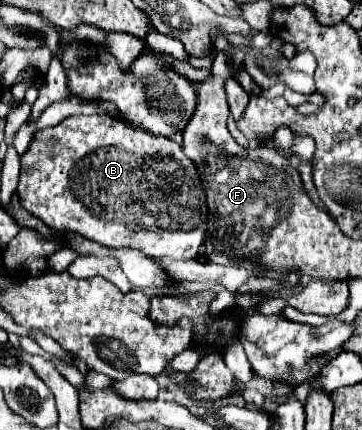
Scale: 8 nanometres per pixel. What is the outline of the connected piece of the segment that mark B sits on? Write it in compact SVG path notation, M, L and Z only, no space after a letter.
M69 116L63 122L59 122L53 128L45 128L39 130L27 152L21 156L21 176L19 176L19 186L17 186L17 194L19 194L19 202L21 206L37 216L39 220L43 220L49 228L53 230L73 230L75 234L81 234L101 246L109 246L109 248L137 248L147 256L169 256L175 260L189 260L189 258L197 258L199 252L203 252L203 240L205 240L205 214L201 212L201 208L205 208L205 196L199 190L199 180L197 180L197 172L193 168L193 164L189 160L185 160L183 152L181 152L181 144L165 138L165 136L151 136L147 132L137 132L131 130L127 124L123 124L121 120L113 118L113 116Z

